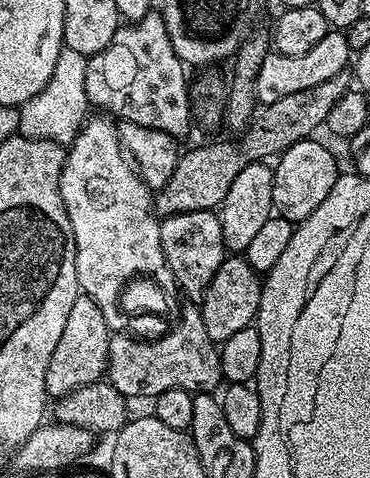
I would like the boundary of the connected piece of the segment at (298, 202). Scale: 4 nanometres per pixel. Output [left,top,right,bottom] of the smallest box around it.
[271,137,339,224]

